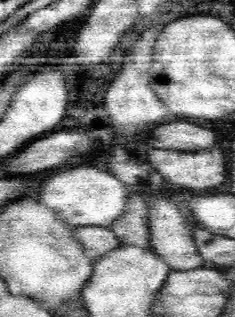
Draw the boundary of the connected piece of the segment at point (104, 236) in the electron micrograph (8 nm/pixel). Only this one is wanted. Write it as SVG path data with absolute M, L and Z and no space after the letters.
M78 227L76 243L84 247L86 259L92 263L122 247L118 237L112 233L112 229L104 229L104 227Z

